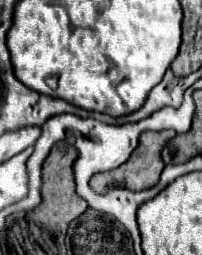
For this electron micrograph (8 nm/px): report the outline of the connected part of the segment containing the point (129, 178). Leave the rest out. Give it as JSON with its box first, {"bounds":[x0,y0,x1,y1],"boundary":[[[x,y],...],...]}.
{"bounds":[91,130,175,192],"boundary":[[[173,130],[143,132],[139,136],[139,146],[133,150],[131,158],[115,170],[93,176],[91,188],[95,192],[105,192],[115,186],[127,190],[145,190],[155,186],[165,168],[161,160],[161,148],[171,136],[175,136]]]}

